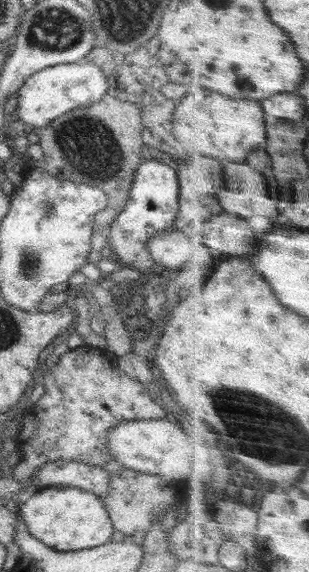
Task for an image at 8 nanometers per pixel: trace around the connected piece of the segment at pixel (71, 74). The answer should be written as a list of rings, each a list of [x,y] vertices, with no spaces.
[[[87,60],[43,68],[28,77],[18,90],[16,113],[20,126],[28,124],[32,128],[44,128],[55,118],[72,109],[98,103],[108,87],[108,74],[102,73],[99,66]]]

